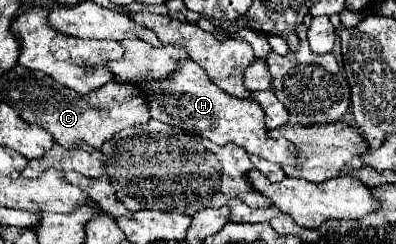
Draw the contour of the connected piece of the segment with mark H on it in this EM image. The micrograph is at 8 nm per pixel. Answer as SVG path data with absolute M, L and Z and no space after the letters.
M178 60L178 68L168 78L140 78L130 84L140 88L140 92L144 94L144 102L150 108L150 116L154 120L178 126L186 132L208 138L214 144L240 144L248 154L266 158L280 166L296 164L294 146L282 146L266 134L264 112L260 104L250 98L234 98L224 94L192 60Z

